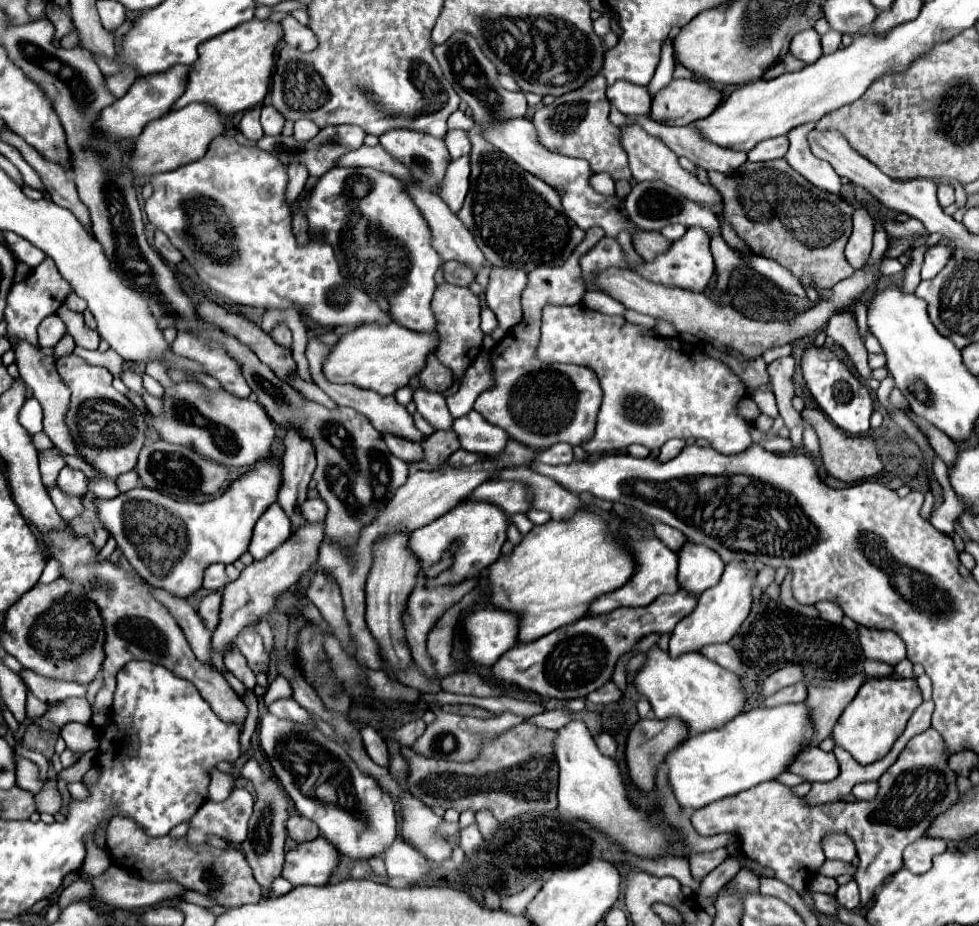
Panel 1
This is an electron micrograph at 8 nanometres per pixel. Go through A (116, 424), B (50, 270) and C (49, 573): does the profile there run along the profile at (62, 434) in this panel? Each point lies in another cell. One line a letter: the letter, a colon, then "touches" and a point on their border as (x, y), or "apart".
A: touches (68, 407)
B: touches (25, 341)
C: apart

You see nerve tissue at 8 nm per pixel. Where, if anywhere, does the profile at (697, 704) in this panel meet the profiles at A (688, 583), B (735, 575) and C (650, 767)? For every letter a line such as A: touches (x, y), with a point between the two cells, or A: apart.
A: apart
B: touches (681, 654)
C: touches (674, 717)

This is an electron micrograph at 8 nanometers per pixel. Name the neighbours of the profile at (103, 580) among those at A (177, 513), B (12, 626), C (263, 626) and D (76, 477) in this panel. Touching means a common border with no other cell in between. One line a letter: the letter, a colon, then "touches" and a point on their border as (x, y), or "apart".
A: touches (136, 573)
B: touches (100, 614)
C: apart
D: apart

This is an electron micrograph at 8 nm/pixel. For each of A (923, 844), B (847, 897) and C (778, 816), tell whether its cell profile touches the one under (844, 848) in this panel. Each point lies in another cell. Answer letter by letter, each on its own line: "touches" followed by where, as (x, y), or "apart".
A: apart
B: apart
C: touches (840, 832)

